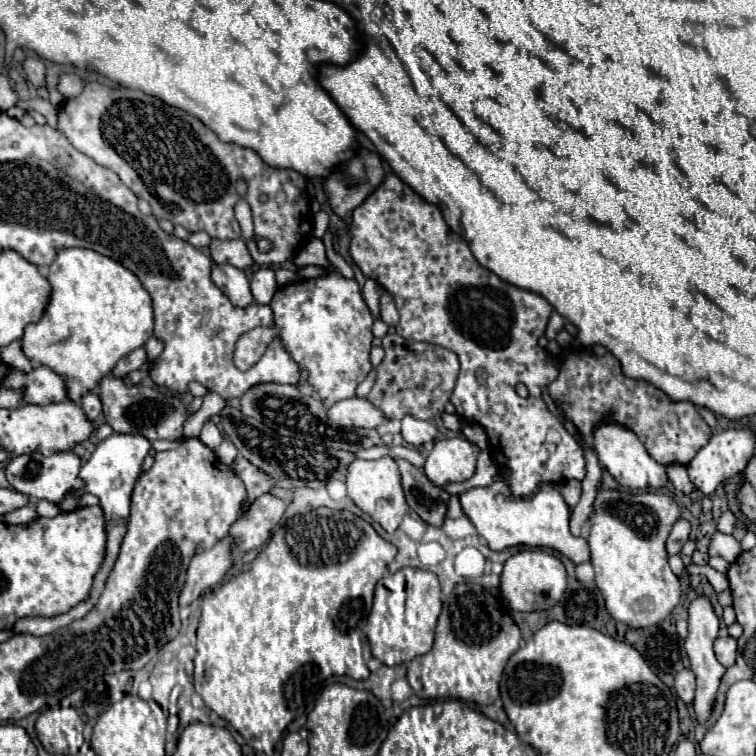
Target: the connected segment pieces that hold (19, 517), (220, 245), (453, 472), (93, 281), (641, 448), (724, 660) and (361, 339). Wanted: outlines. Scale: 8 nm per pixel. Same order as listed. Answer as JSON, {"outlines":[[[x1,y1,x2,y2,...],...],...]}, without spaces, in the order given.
{"outlines":[[[29,500,29,504,25,504,25,508,17,508,17,510,4,516,6,523,15,524,15,526,31,524,37,518,39,516,37,516,37,504,35,504,35,500]],[[213,238,209,244,209,252,215,264,233,264,241,270,249,268,253,264,251,256,243,252,243,240,217,240]],[[453,436,435,442,423,470,435,486,445,486,449,482,469,480,475,474,475,468,477,448,463,436]],[[65,248,57,254,55,262,51,264,49,282,53,286,51,300,47,304,47,310,43,318,37,324,29,324,25,328,21,348,23,354,37,364,49,366,55,370,67,386,67,396,73,402,79,402,83,394,97,388,97,384,111,374,111,370,117,366,117,360,121,360,125,354,135,350,137,346,145,344,147,338,153,334,153,308,151,308,151,296,141,286,137,276,123,268,119,262,97,254,89,248]],[[617,422,597,424,597,428,593,430,593,450,599,462,609,470,609,474,627,488,661,488,669,482,667,468,663,464,657,464,649,456,645,444,641,444,639,436,631,428,625,428,623,424]],[[731,636,717,638,715,640,715,656,723,666,731,666,737,658,737,640]],[[327,272,319,278,299,280,279,288,279,292,271,300,271,308,275,314,275,326,271,328,273,336,281,338,283,346,291,352,291,356,303,370,309,370,309,384,315,388,315,394,325,402,325,406,333,406,339,400,353,398,355,388,371,370,369,350,373,340,373,318,361,298,359,284,355,280,343,278,339,272]]]}

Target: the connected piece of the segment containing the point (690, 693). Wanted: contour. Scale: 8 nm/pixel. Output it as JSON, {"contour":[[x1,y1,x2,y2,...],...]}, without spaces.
{"contour":[[681,670,675,676,675,690,685,704,691,704,695,698,695,674,691,670]]}

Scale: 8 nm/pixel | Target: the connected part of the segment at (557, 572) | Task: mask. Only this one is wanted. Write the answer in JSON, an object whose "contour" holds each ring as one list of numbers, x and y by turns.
{"contour":[[543,550,517,552,503,564,501,590,513,610,519,610,519,612,549,610,561,600,565,588,567,588,567,572,565,572,563,562]]}

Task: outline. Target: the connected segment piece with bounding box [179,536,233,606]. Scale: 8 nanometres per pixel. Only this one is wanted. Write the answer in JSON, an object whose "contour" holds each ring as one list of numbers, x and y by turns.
{"contour":[[225,536,211,550,199,552,187,570,187,582,179,596,179,606,187,606,201,596,203,590,219,584,233,566,233,540]]}

